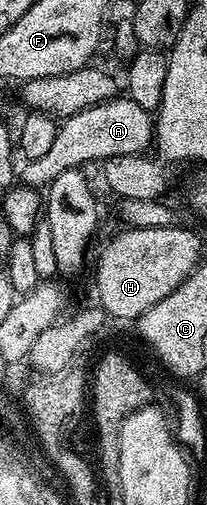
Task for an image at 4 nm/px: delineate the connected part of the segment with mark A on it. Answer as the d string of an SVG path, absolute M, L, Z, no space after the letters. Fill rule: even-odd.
M128 95L112 97L110 101L103 102L102 105L92 105L75 115L64 118L57 126L57 134L51 142L51 147L41 158L34 161L26 160L25 166L20 166L19 181L26 187L47 187L59 175L68 169L85 167L88 161L98 161L104 163L112 161L117 156L136 157L144 154L145 149L153 141L153 117L154 114L148 109L139 107Z

